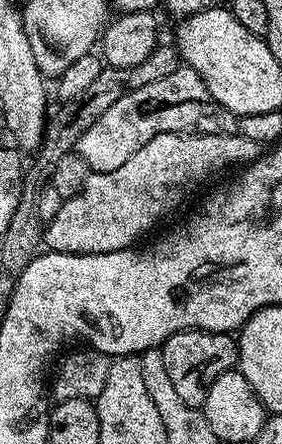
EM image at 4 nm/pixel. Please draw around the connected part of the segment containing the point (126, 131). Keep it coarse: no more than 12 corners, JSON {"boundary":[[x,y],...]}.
{"boundary":[[193,67],[119,100],[79,138],[88,171],[158,134],[233,134]]}

